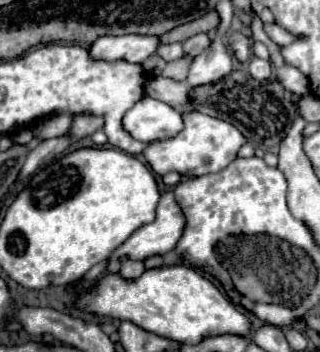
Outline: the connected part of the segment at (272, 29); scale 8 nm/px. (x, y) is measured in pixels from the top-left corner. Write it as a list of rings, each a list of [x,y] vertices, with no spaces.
[[[264,22],[264,32],[278,44],[278,46],[286,46],[286,44],[290,44],[292,40],[294,40],[294,36],[288,32],[288,30],[284,30],[284,28],[280,28],[278,24],[266,24]]]

